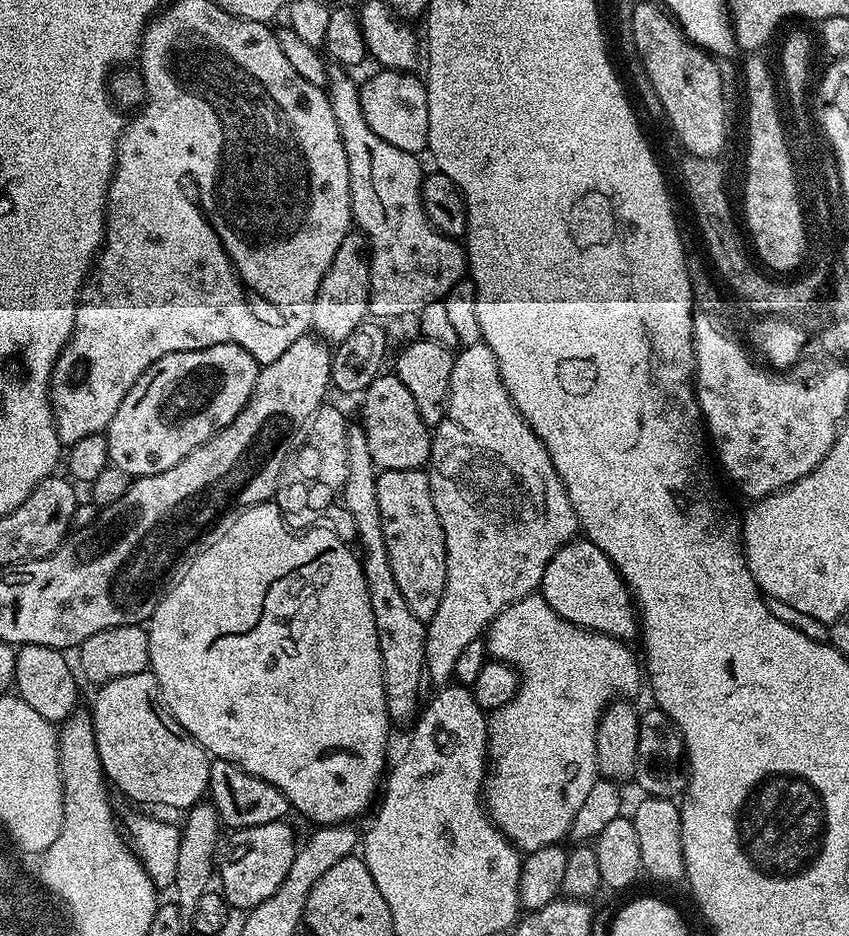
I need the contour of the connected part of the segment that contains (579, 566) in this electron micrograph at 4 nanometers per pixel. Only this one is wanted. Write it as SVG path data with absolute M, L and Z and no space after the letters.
M587 538L571 540L556 551L546 566L546 574L542 574L538 592L550 610L566 618L566 622L617 638L637 635L638 613L631 591L610 558L606 558L606 554L602 554L602 550Z

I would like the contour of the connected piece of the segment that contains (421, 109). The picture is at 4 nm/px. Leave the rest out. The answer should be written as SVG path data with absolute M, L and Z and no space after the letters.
M376 70L365 84L359 85L360 105L366 118L366 126L378 134L390 146L398 146L398 150L423 153L428 146L428 131L430 130L430 114L428 113L428 95L424 89L425 81L412 72L393 72L391 70Z

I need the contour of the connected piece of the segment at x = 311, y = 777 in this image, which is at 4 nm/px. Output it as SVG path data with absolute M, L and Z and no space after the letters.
M275 502L256 504L235 517L218 542L202 550L198 558L188 563L187 568L177 575L171 587L161 596L146 624L150 642L150 670L156 675L164 704L172 717L204 747L209 757L236 764L242 770L278 786L278 790L286 794L289 805L295 811L297 808L306 819L313 820L316 826L347 824L355 821L355 816L362 815L368 807L371 809L386 772L384 759L388 756L390 721L382 674L382 650L378 646L374 610L370 610L364 565L352 550L329 528L313 526L300 531L289 528Z

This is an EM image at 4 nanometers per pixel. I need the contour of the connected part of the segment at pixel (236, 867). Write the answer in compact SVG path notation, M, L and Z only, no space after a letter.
M282 819L266 822L262 826L238 828L231 833L224 861L221 859L218 864L219 887L229 909L257 908L266 902L266 898L270 898L270 894L274 894L274 890L278 890L278 886L282 886L282 878L286 878L286 873L290 871L298 847L298 840L292 837L292 828L288 823L287 819Z

